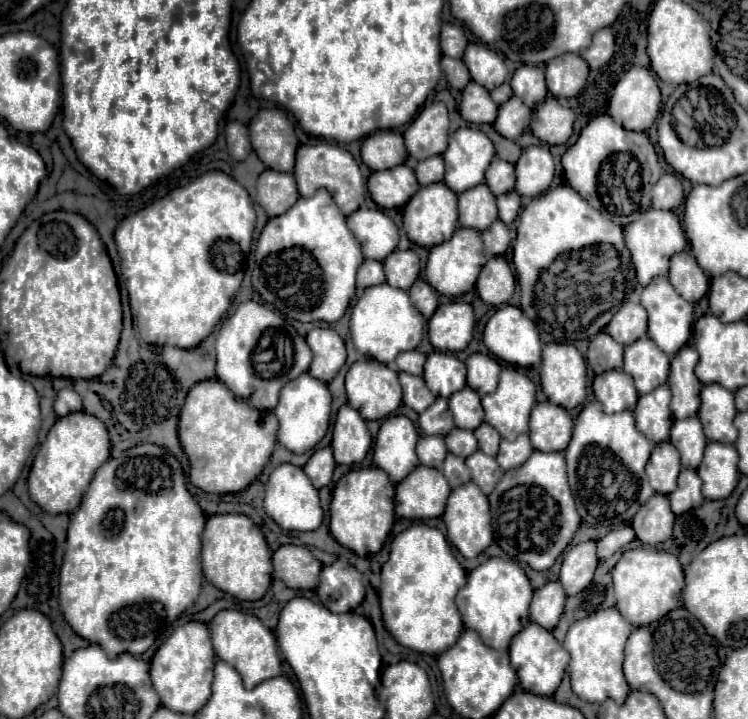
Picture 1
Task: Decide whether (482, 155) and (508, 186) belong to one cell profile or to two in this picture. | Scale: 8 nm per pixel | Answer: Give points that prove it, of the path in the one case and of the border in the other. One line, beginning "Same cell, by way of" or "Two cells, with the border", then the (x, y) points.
Two cells, with the border (485, 183), (485, 173), (487, 173), (488, 166), (491, 165), (492, 160), (496, 156)

